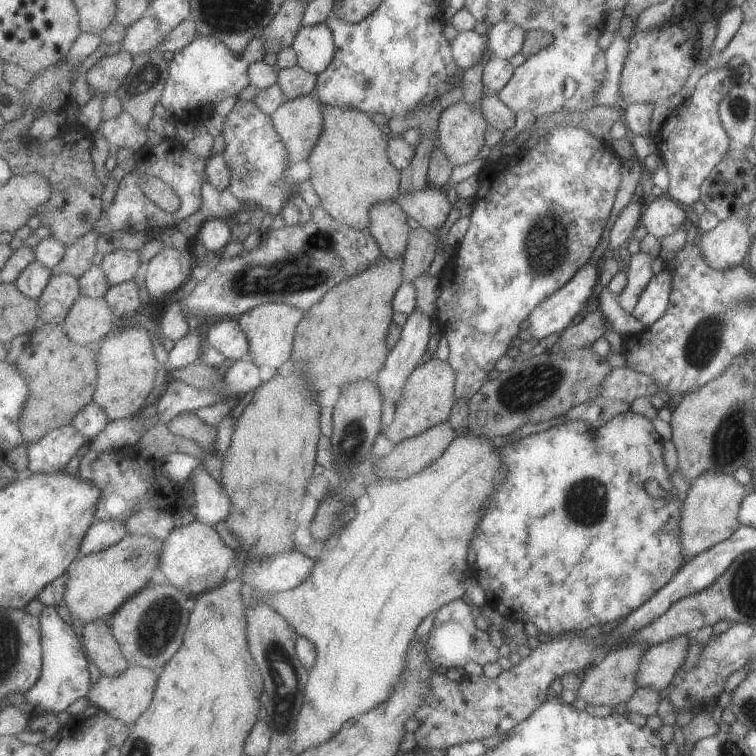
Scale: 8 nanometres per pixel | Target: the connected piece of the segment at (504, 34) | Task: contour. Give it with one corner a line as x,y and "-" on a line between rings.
500,22
491,27
486,36
494,57
510,59
522,51
526,43
527,28
514,22

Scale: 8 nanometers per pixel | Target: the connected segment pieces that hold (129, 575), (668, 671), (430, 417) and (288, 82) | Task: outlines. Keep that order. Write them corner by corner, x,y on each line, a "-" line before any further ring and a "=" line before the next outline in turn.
129,534
108,550
83,556
70,574
64,605
86,623
114,616
131,598
153,585
150,574
160,568
164,542
156,536
=
684,635
650,646
640,660
640,668
636,674
638,687
650,686
661,691
669,686
684,664
689,642
688,635
=
433,357
418,366
406,380
400,400
396,402
392,424
386,428
386,437
394,444
422,434
425,430
449,420
455,401
455,372
448,361
=
298,64
294,68
281,69
278,83
284,88
286,96
294,100
316,93
319,86
319,75

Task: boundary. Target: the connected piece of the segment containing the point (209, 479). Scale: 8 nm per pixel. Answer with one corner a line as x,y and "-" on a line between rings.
203,465
191,473
189,480
194,482
197,496
198,508
194,510
197,519
214,527
220,522
228,521
235,504
222,483
218,482

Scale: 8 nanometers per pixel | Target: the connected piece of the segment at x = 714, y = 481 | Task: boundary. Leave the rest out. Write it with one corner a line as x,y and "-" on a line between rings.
704,472
690,485
687,496
682,505
680,521
680,544
682,554
687,559
728,540
740,528
738,513
740,504
749,493
751,486
738,482
732,474
722,472

